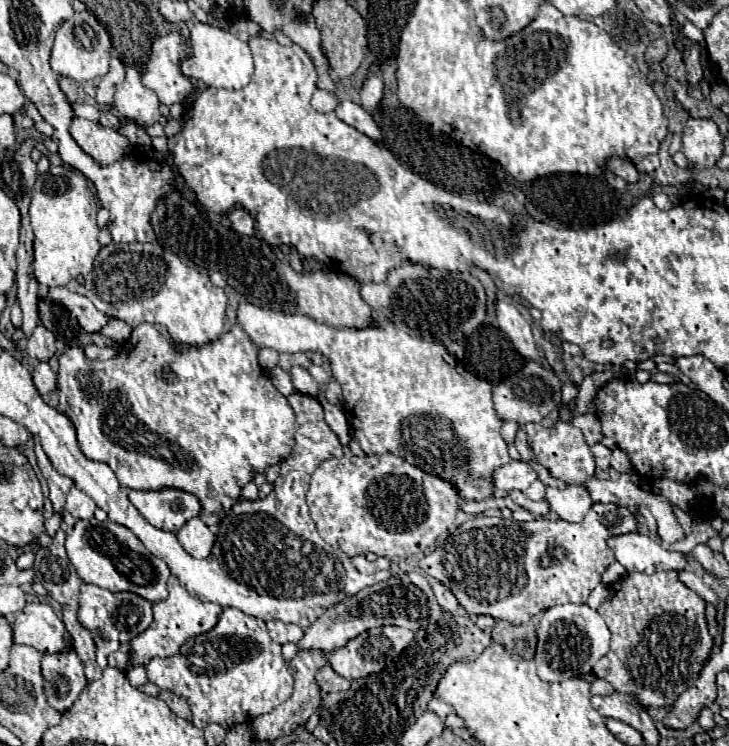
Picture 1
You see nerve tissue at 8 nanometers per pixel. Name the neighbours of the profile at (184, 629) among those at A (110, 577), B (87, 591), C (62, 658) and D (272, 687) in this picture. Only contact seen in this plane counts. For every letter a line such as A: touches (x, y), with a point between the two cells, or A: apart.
A: touches (167, 590)
B: touches (149, 625)
C: apart
D: touches (187, 640)

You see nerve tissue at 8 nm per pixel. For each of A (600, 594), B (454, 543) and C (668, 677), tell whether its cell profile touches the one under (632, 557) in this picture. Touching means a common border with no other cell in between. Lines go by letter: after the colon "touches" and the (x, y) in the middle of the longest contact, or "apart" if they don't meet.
A: apart
B: touches (615, 535)
C: touches (653, 572)

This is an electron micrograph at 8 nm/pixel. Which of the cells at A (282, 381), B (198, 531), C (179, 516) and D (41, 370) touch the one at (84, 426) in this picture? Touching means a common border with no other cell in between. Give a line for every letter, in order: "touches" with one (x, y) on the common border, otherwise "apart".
A: touches (275, 386)
B: touches (204, 522)
C: touches (172, 488)
D: touches (56, 381)

